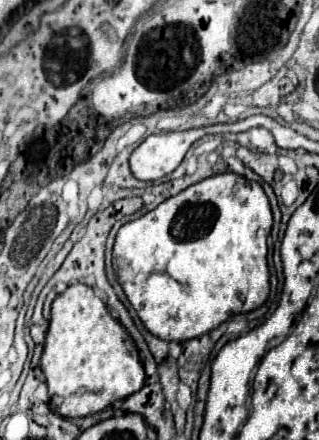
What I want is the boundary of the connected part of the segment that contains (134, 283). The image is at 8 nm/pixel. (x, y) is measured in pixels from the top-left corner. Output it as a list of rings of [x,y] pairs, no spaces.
[[[216,174],[216,176],[210,176],[210,178],[204,178],[192,186],[188,186],[184,192],[164,200],[160,206],[156,206],[152,212],[136,218],[136,220],[130,220],[126,222],[118,234],[116,234],[116,242],[114,242],[114,262],[116,262],[116,274],[118,272],[118,266],[128,266],[130,272],[128,276],[118,276],[118,282],[120,286],[124,288],[126,292],[126,298],[130,300],[130,304],[134,306],[138,318],[142,320],[142,324],[158,338],[162,340],[168,340],[168,342],[186,342],[186,340],[192,340],[192,338],[198,338],[214,328],[218,328],[222,322],[226,322],[230,316],[234,314],[246,314],[250,310],[256,310],[264,304],[264,300],[268,298],[268,292],[270,292],[270,280],[268,280],[268,260],[266,260],[266,254],[268,254],[268,248],[266,248],[266,240],[270,236],[270,230],[272,230],[272,210],[270,210],[270,202],[262,190],[260,184],[256,182],[248,182],[246,178],[238,176],[238,174]]]

